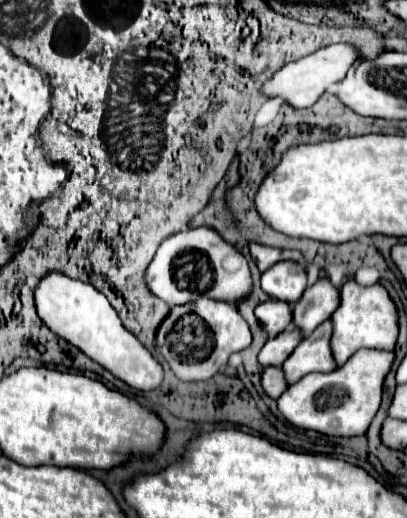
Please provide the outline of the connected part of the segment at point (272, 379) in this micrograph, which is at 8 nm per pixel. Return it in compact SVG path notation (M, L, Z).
M265 367L263 375L261 375L261 385L271 399L277 399L287 389L281 367Z

